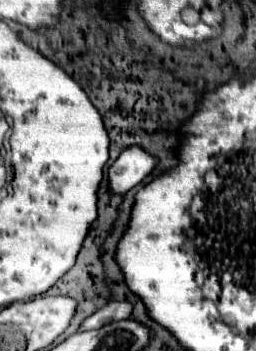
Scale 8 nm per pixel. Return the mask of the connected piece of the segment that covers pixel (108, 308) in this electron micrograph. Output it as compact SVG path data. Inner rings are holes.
M111 301L107 303L103 309L95 311L91 317L87 317L87 321L83 321L83 325L79 327L79 331L87 331L87 329L101 329L103 325L127 319L131 315L131 303L127 301Z

